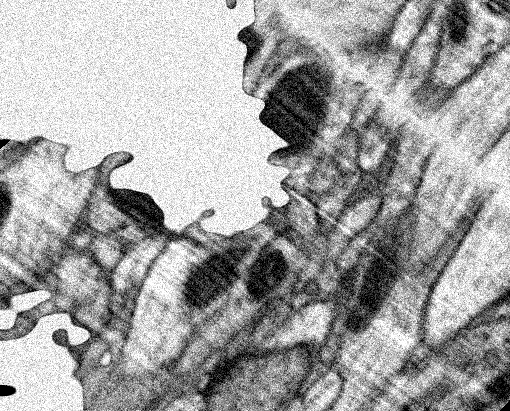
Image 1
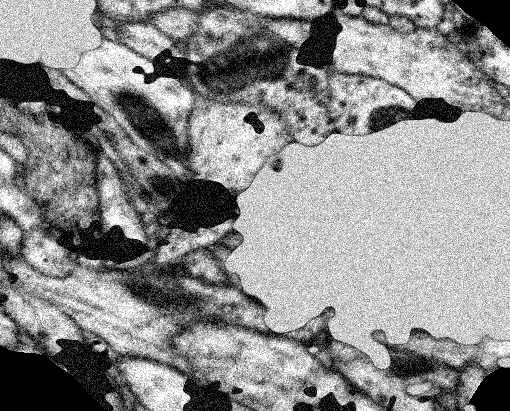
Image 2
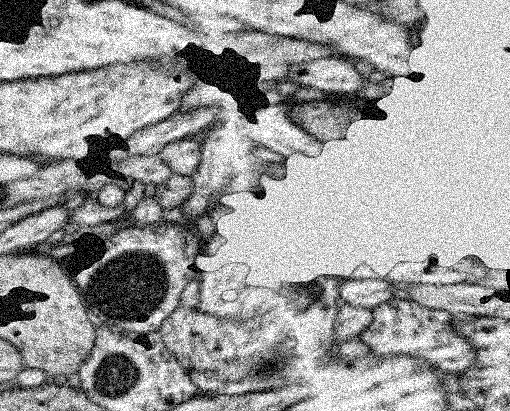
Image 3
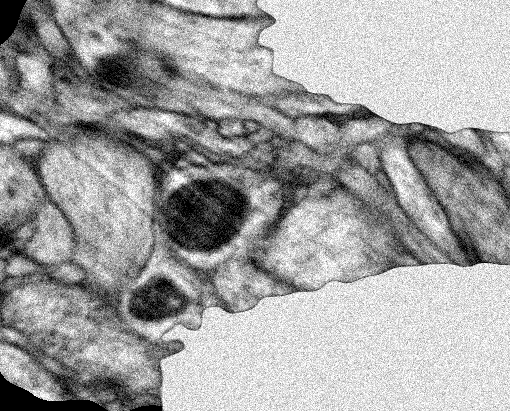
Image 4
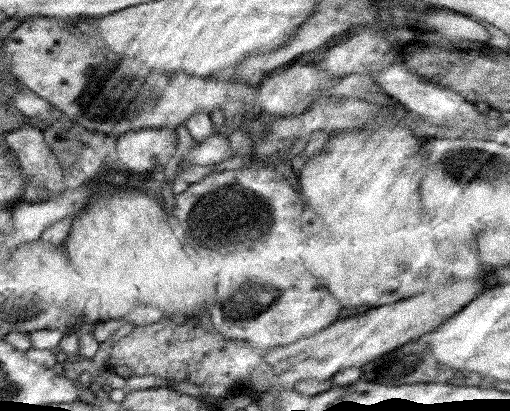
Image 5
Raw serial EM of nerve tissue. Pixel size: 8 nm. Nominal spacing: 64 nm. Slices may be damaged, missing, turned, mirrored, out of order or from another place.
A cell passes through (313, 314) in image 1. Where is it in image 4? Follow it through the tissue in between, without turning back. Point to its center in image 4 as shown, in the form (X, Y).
(418, 201)

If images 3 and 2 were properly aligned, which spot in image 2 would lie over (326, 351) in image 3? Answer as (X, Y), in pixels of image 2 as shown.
(207, 11)

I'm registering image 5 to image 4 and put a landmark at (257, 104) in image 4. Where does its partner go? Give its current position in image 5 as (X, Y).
(215, 83)

